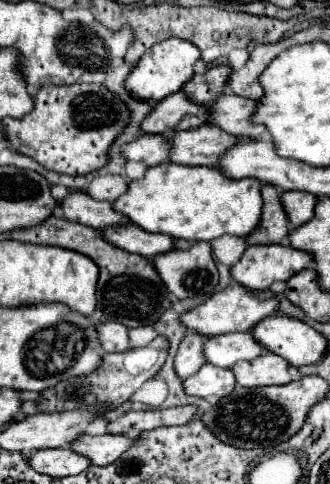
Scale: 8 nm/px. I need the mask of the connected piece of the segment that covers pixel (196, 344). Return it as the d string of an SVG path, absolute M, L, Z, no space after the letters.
M194 332L186 334L184 340L178 346L178 352L174 356L174 372L178 374L180 380L186 380L188 376L196 374L198 368L206 362L204 354L202 354L202 346L204 346L202 336L196 336Z

